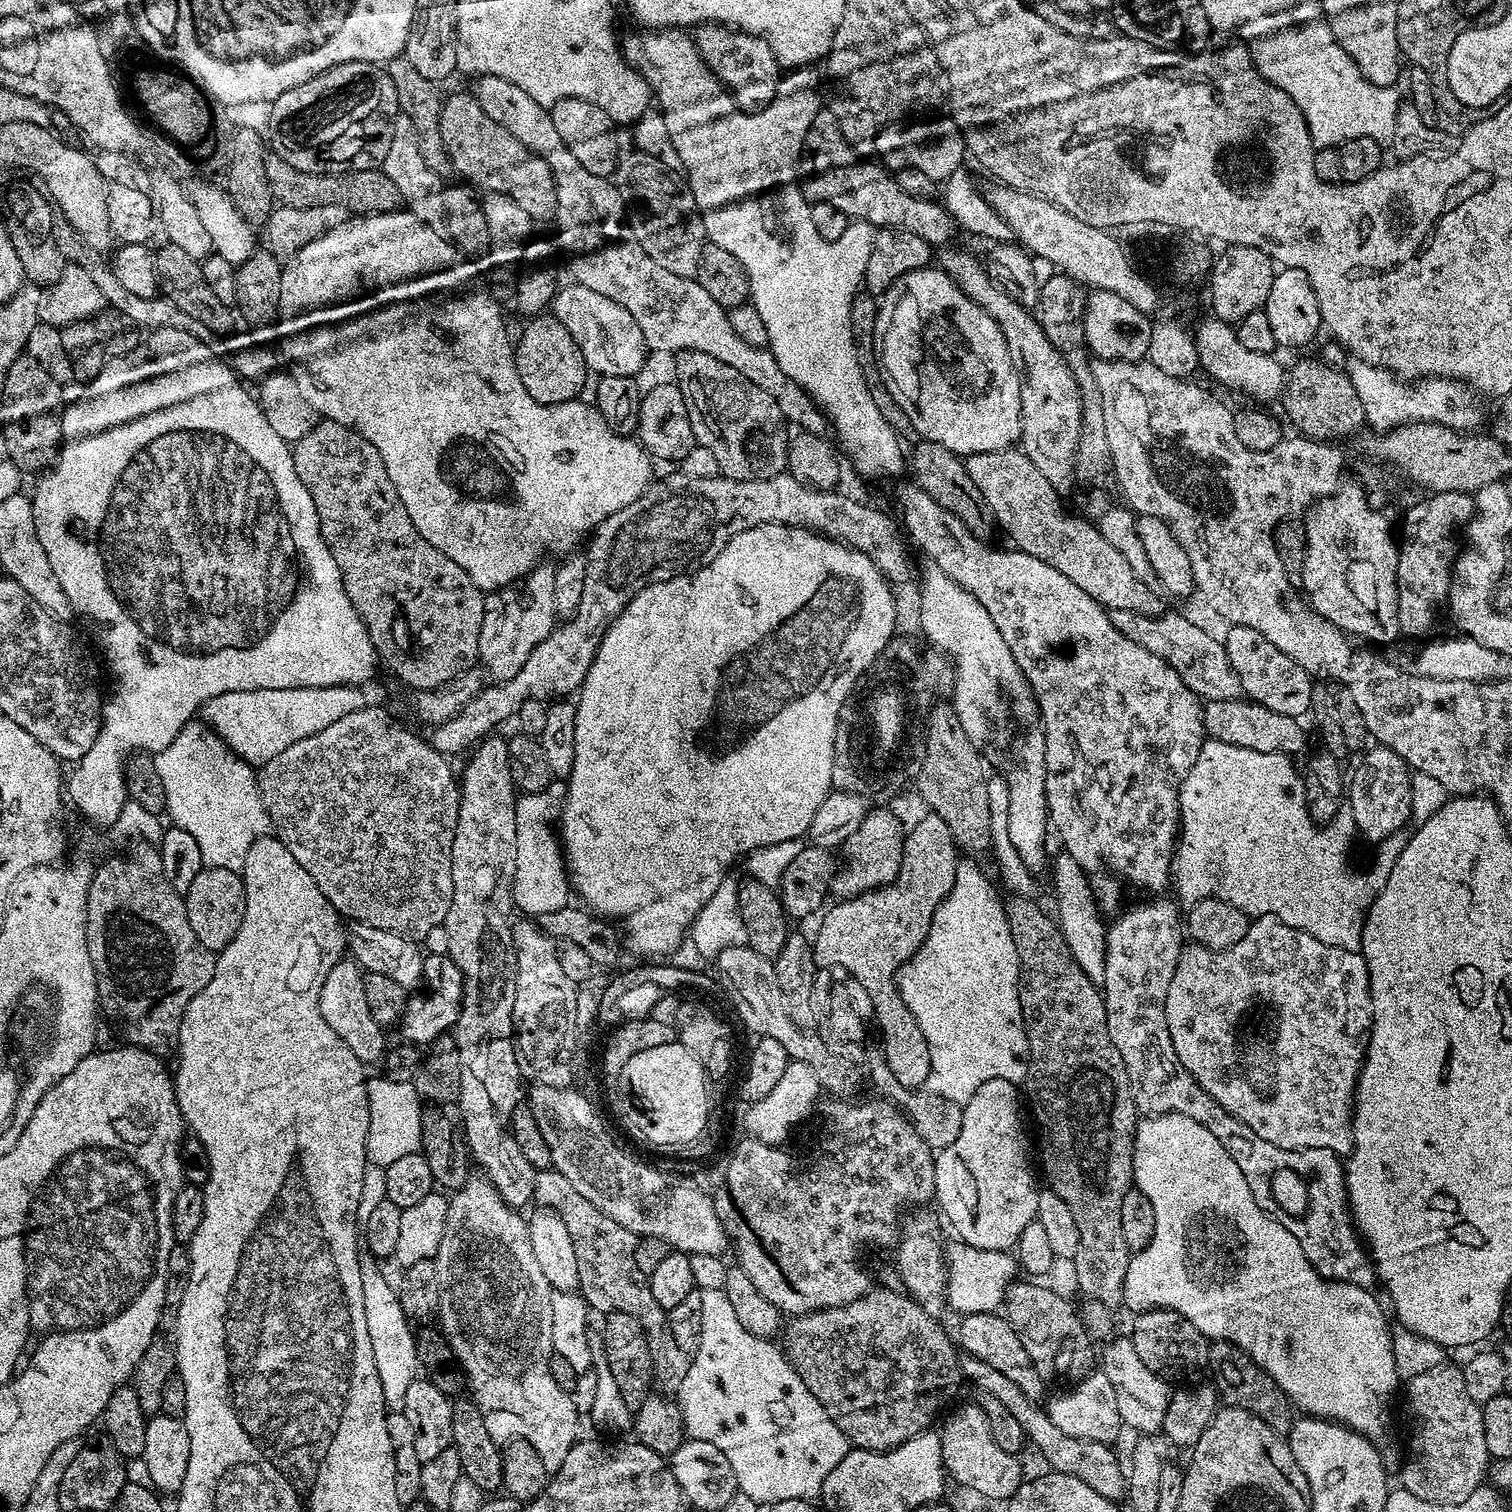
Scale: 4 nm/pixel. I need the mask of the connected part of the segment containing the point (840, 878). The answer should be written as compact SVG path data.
M877 807L865 811L864 819L860 825L852 830L848 839L842 845L844 852L844 865L835 869L832 877L831 895L841 896L844 902L863 897L863 892L872 892L875 888L880 890L887 889L888 885L896 883L902 875L902 869L905 867L906 860L900 857L900 828L896 828L896 820L888 816L888 812L880 812Z

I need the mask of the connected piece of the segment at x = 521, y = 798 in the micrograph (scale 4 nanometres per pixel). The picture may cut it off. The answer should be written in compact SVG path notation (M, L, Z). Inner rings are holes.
M528 792L517 795L517 836L518 836L518 860L517 874L518 894L526 907L534 910L533 913L549 912L550 910L560 910L569 907L568 892L570 896L570 877L566 871L566 862L562 857L562 848L558 843L557 837L554 835L554 828L548 825L548 819L553 819L554 808L552 812L552 804L540 792Z

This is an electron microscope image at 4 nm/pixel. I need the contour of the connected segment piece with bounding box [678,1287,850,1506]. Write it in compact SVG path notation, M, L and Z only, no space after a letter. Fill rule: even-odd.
M719 1287L708 1288L704 1292L701 1291L699 1297L701 1300L701 1342L695 1349L693 1366L690 1367L689 1373L678 1390L680 1404L683 1407L680 1412L684 1418L687 1435L698 1440L709 1440L718 1445L730 1458L730 1466L736 1475L739 1489L744 1494L749 1495L750 1498L756 1500L761 1506L771 1506L777 1500L815 1501L815 1496L820 1491L825 1491L831 1472L844 1461L844 1456L850 1451L849 1437L836 1423L832 1413L824 1409L822 1402L818 1402L818 1398L814 1398L814 1394L806 1386L806 1382L792 1367L787 1355L781 1349L779 1352L771 1339L756 1337L750 1332L745 1326L743 1319L735 1312L727 1291L721 1290Z

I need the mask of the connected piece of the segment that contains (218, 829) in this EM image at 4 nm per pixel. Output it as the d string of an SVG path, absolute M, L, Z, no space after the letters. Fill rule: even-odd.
M195 722L185 726L168 744L155 753L158 774L168 799L166 816L177 828L186 830L198 842L205 865L210 868L236 868L246 858L250 846L270 828L270 817L264 809L260 787L256 785L256 772L245 757L228 749L228 745L211 731L199 728Z

